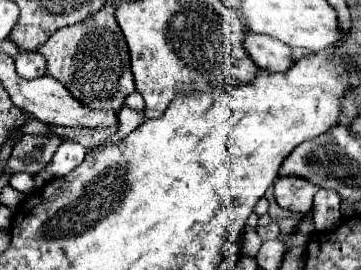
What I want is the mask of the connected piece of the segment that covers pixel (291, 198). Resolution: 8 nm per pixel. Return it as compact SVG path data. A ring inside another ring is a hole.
M279 177L275 181L275 201L293 211L307 215L313 209L313 197L319 191L315 183L309 183L309 179L301 177Z

